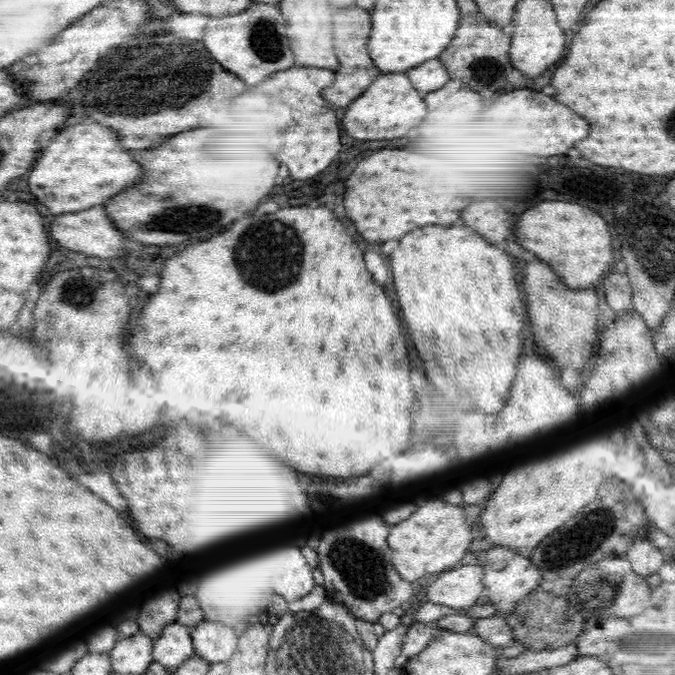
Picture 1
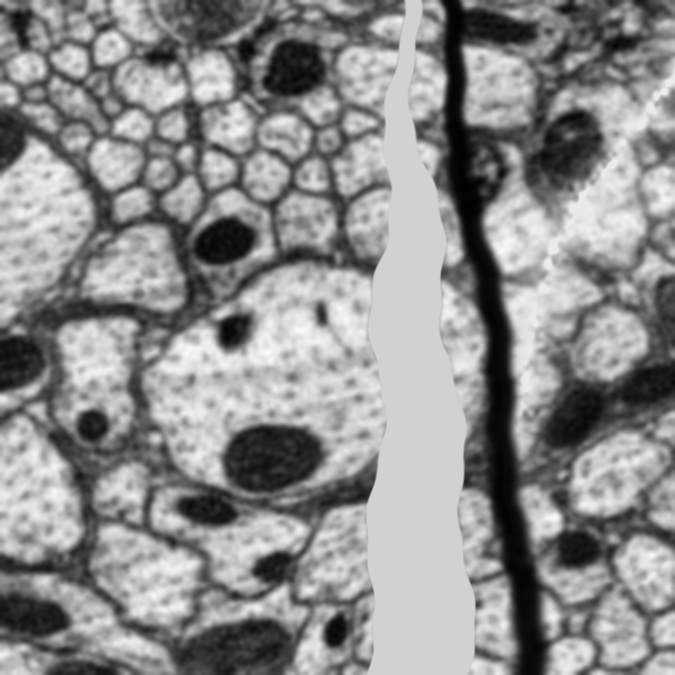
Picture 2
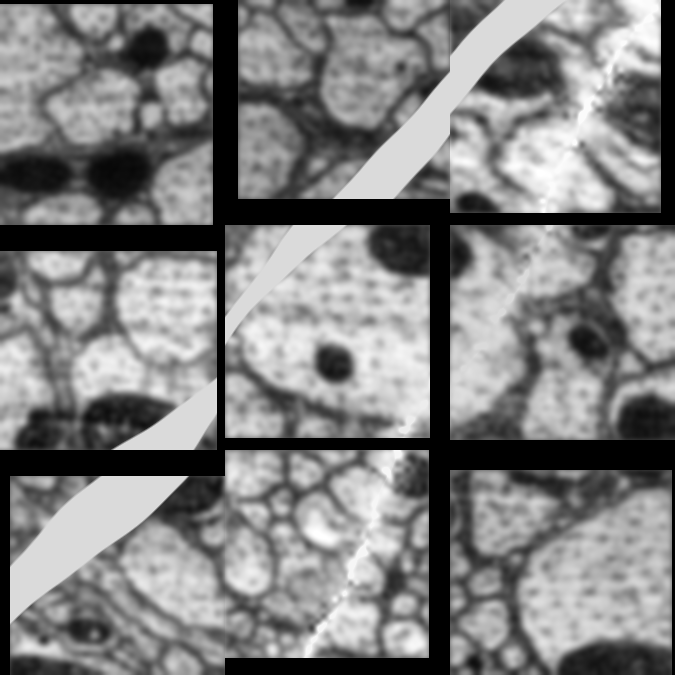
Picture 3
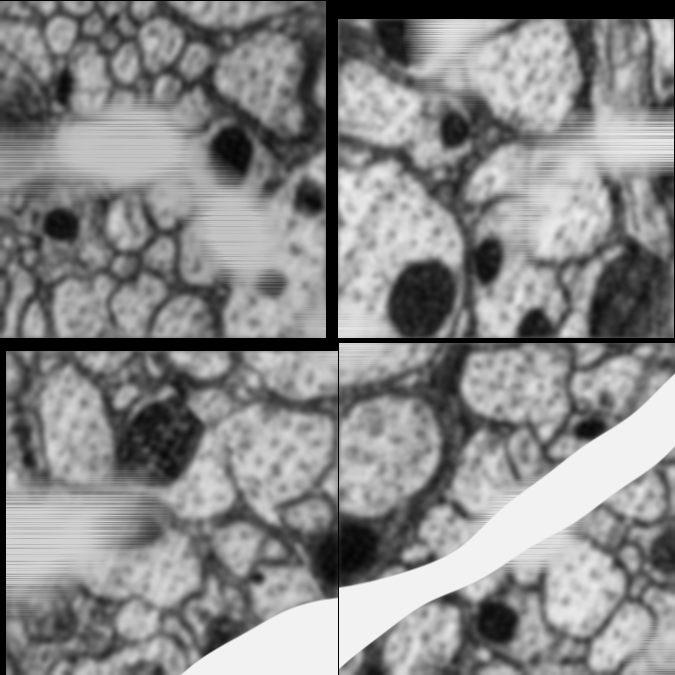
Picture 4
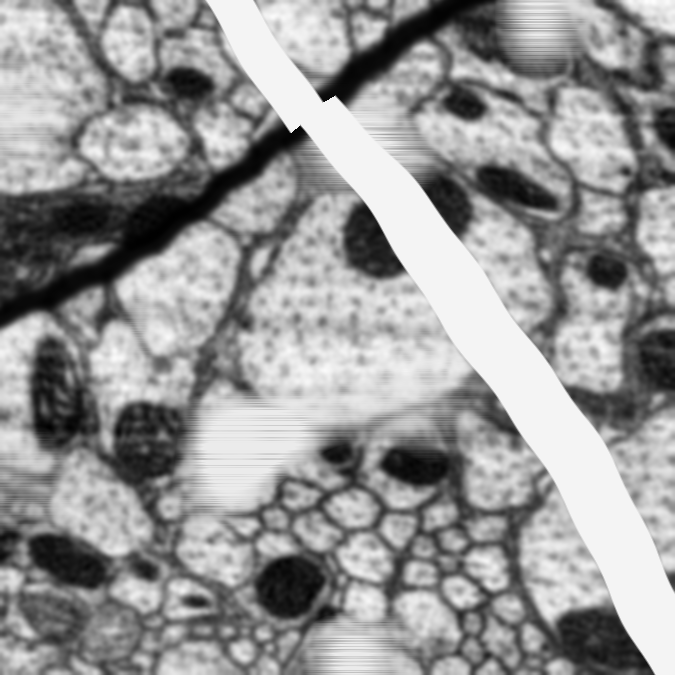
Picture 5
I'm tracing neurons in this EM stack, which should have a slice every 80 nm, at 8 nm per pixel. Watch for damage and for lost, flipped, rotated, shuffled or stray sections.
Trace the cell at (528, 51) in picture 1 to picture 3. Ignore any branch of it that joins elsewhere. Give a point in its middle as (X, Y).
(93, 9)

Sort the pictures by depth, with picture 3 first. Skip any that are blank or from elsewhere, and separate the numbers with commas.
3, 4, 2, 1, 5

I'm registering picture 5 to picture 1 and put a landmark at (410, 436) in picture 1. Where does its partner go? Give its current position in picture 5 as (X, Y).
(230, 376)

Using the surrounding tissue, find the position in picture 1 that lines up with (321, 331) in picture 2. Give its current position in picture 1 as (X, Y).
(324, 401)

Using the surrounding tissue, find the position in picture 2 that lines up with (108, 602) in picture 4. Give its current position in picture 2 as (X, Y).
(641, 149)

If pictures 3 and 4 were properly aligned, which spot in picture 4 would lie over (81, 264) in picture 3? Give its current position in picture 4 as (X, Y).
(276, 574)

